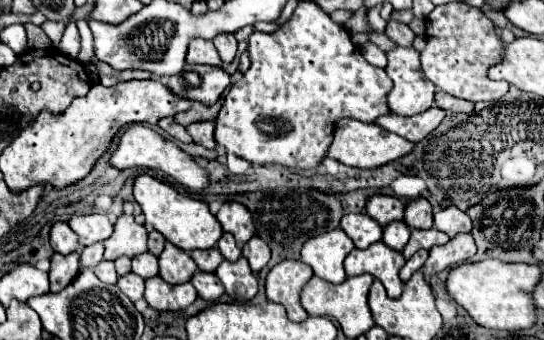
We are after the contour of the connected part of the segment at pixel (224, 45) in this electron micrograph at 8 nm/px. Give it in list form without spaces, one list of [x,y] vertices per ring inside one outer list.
[[[221,34],[221,36],[213,38],[213,44],[215,44],[215,48],[217,48],[217,52],[225,64],[233,62],[235,52],[237,52],[237,40],[233,34]]]

